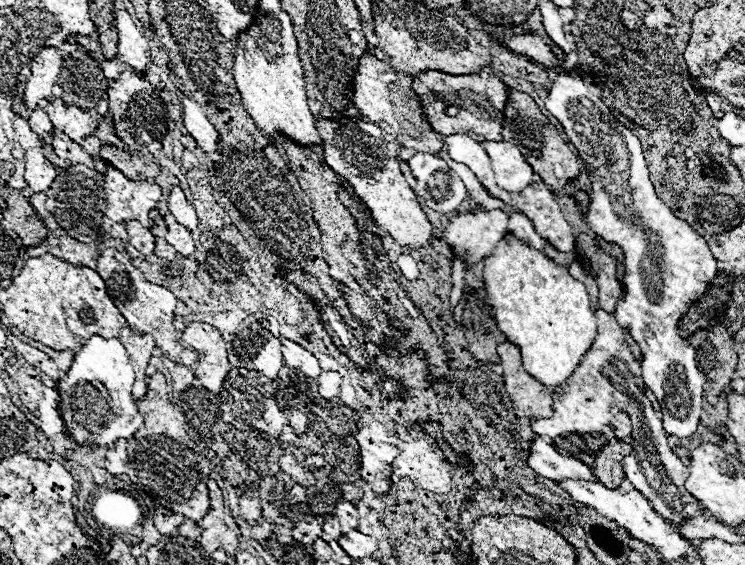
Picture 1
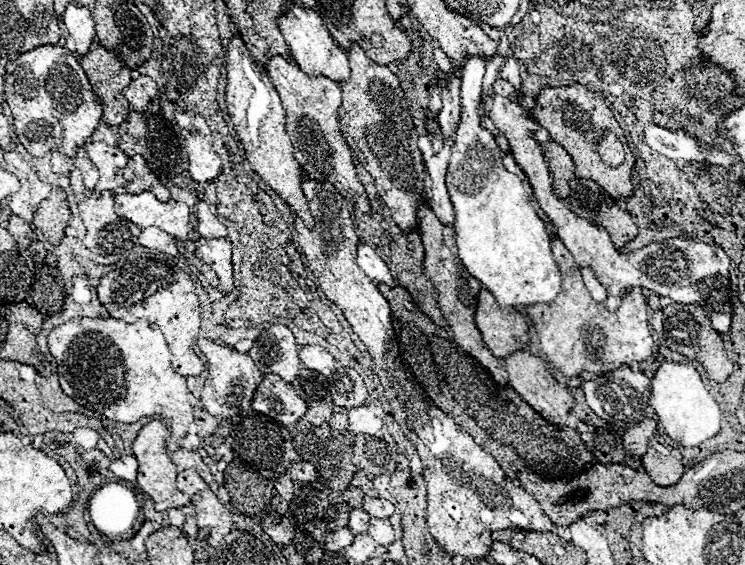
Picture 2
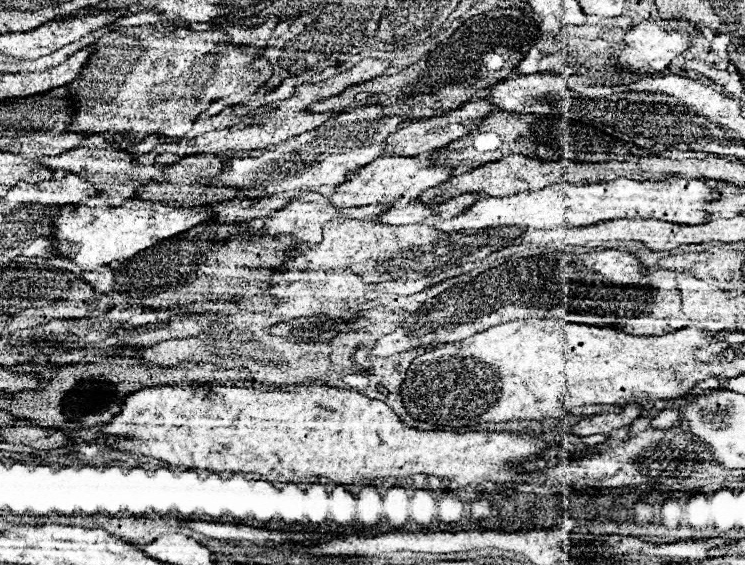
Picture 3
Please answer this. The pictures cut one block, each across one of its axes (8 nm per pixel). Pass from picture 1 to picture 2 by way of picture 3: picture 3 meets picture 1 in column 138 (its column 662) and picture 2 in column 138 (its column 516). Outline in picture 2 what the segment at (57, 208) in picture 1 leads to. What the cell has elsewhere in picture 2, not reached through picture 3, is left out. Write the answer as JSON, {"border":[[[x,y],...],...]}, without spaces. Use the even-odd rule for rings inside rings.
{"border":[[[152,192],[114,194],[114,210],[140,228],[158,226],[174,238],[186,240],[190,226],[190,210],[184,202],[160,202]]]}

